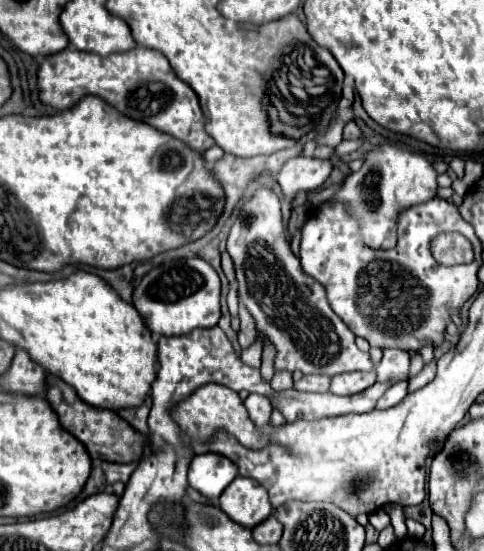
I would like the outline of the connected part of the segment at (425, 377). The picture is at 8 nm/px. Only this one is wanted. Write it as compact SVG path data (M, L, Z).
M430 361L428 365L424 365L424 369L422 369L416 377L410 377L410 391L424 387L424 385L430 383L434 377L436 377L436 361Z

